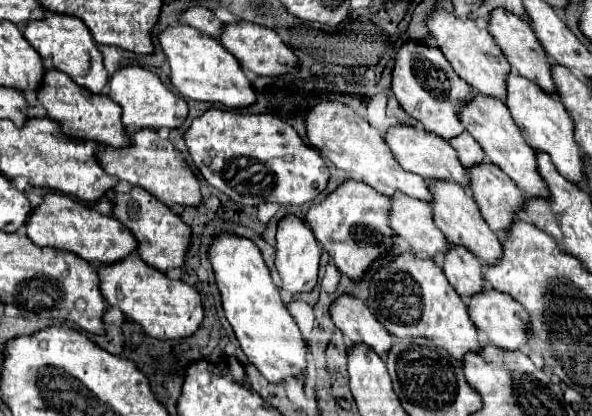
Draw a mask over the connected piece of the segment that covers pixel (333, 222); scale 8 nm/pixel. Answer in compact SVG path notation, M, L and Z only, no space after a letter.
M345 180L319 204L313 204L305 216L307 224L315 232L317 242L333 256L339 272L353 280L359 280L369 264L377 260L385 248L391 248L393 230L387 222L389 198L367 186L365 182Z

